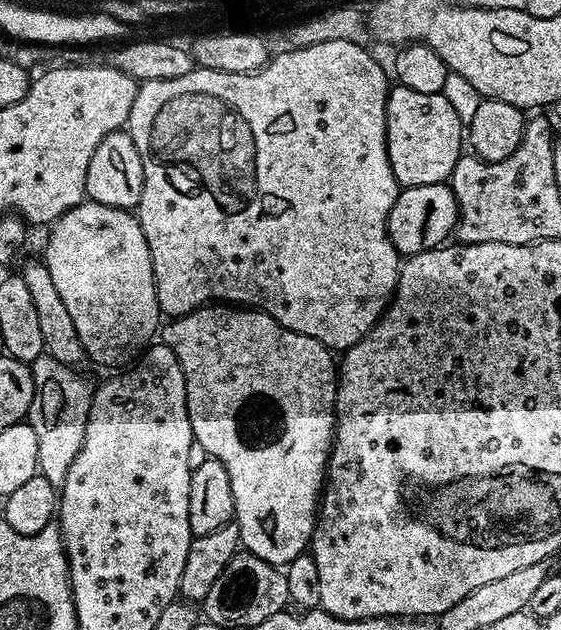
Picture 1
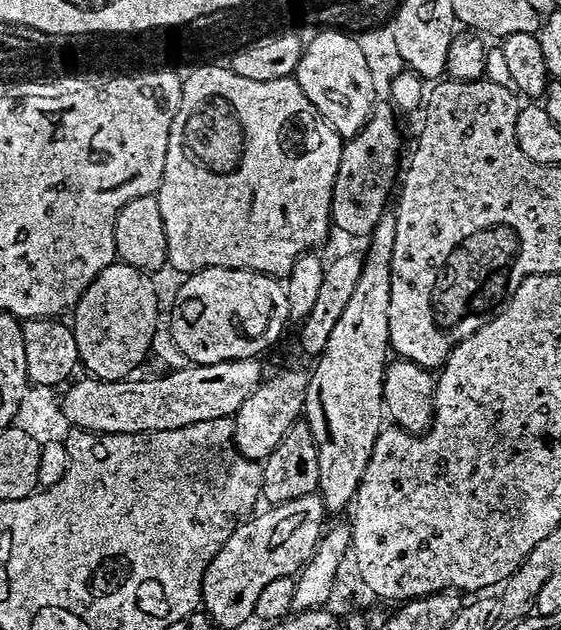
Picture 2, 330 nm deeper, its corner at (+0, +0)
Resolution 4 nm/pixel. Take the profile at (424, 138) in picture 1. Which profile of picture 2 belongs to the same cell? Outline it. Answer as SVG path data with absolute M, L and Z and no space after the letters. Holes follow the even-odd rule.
M377 103L375 107L373 107L370 118L362 126L362 130L358 130L358 134L356 136L349 136L343 141L342 147L340 149L340 161L338 162L338 174L334 178L334 190L332 191L332 219L330 224L331 227L335 229L335 231L337 228L338 231L345 232L345 234L348 236L361 236L361 238L367 238L371 236L374 226L378 224L378 218L380 218L384 212L389 211L390 196L388 200L388 191L390 191L391 188L393 191L394 185L398 180L398 169L402 164L402 156L400 160L400 124L398 121L396 121L395 115L397 116L397 113L394 111L393 105L391 103Z

